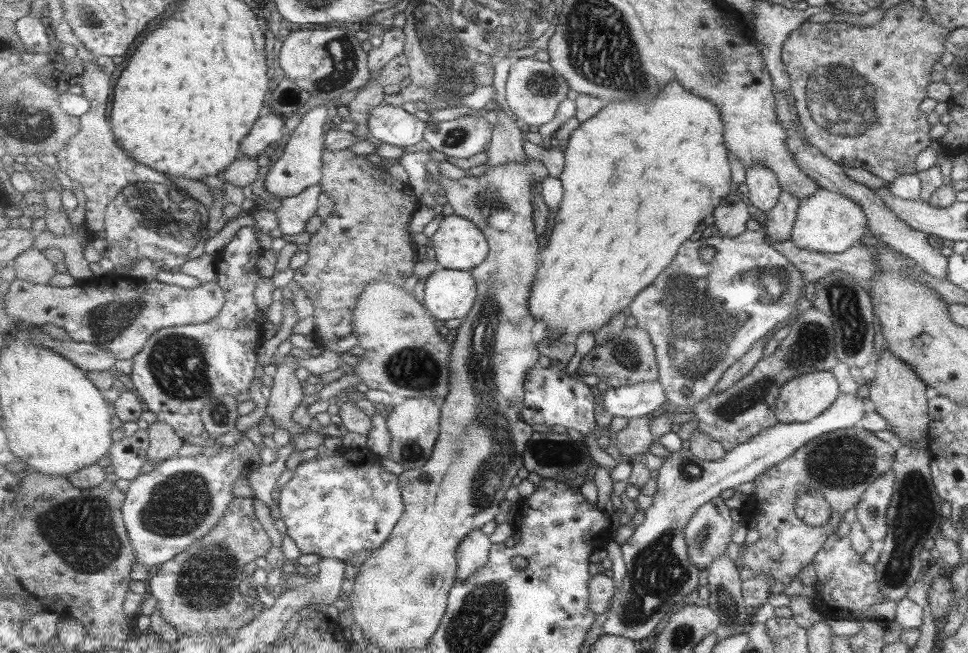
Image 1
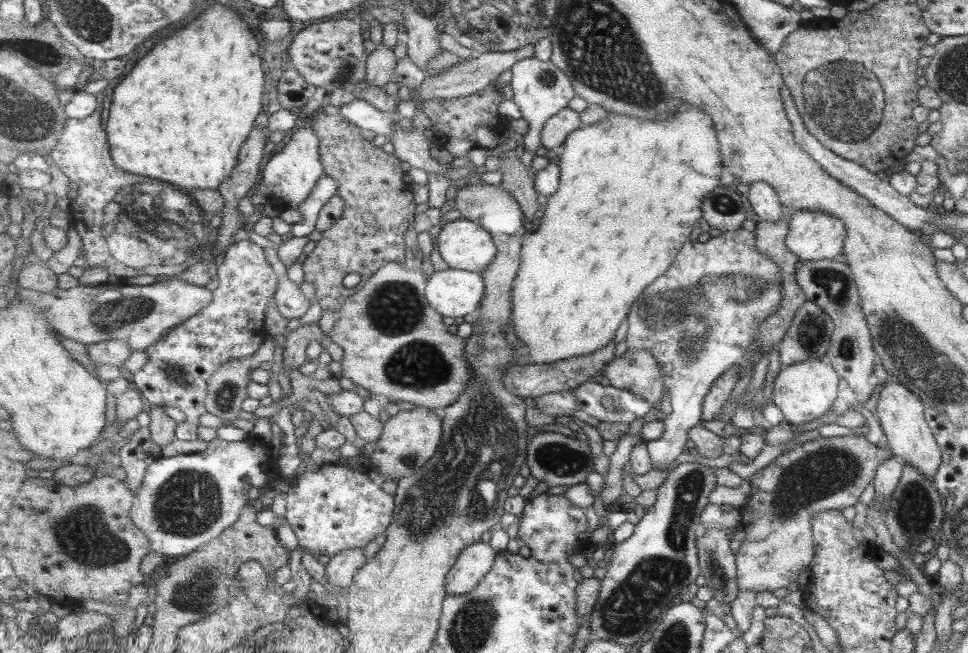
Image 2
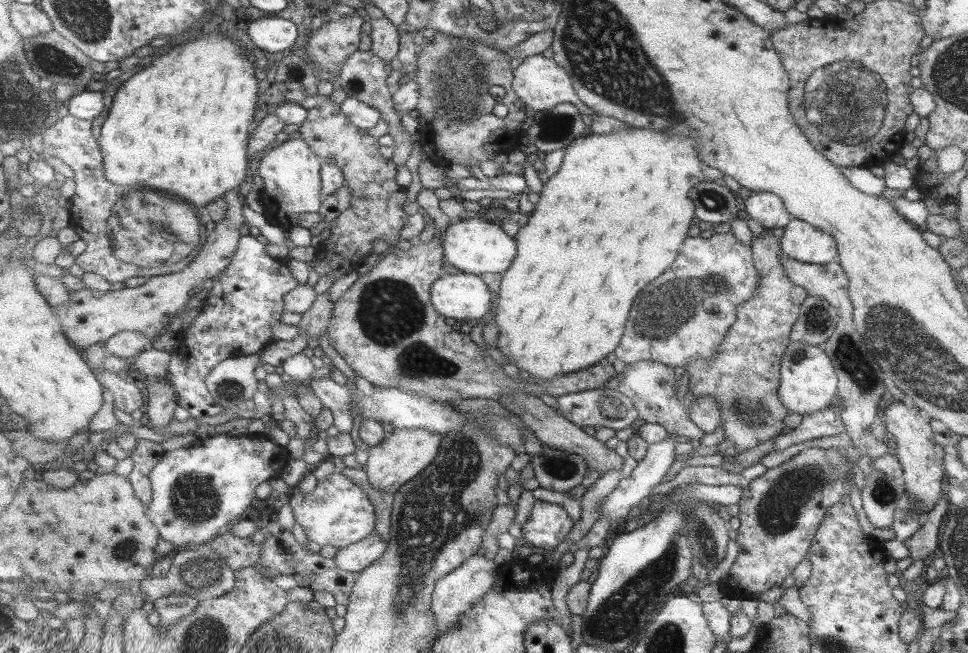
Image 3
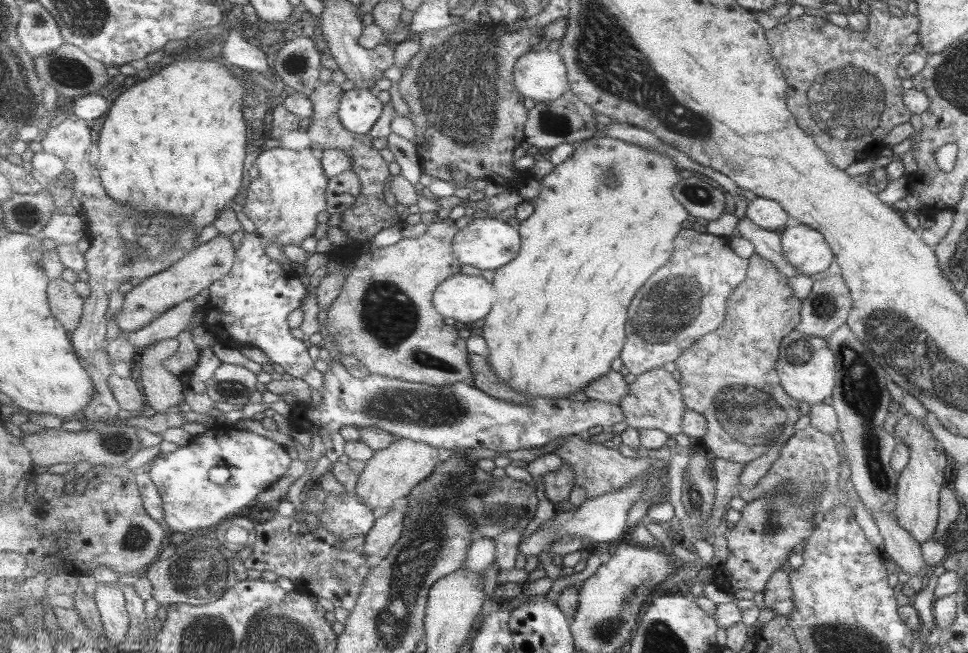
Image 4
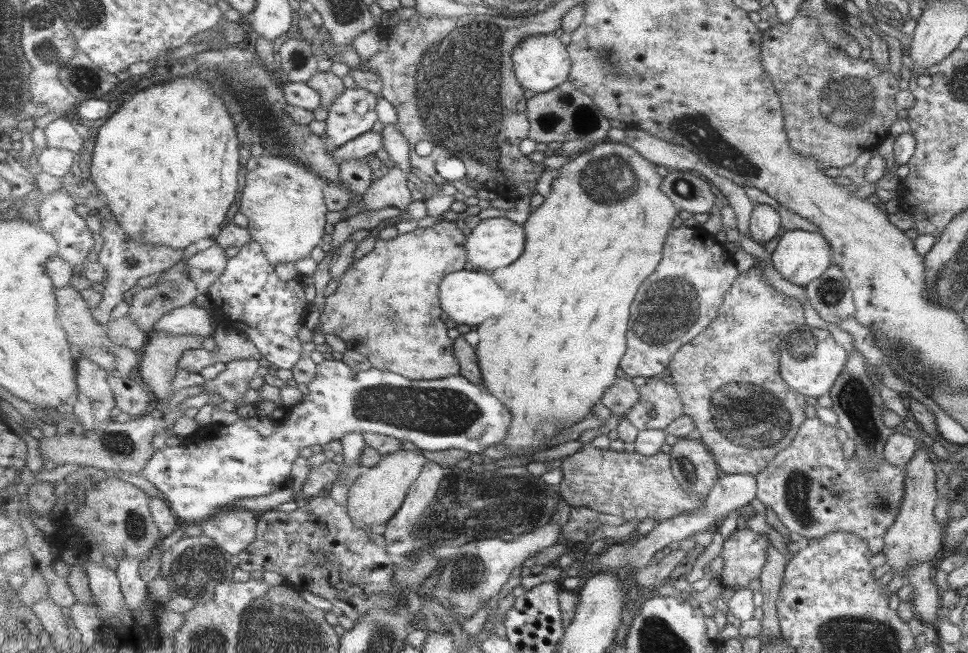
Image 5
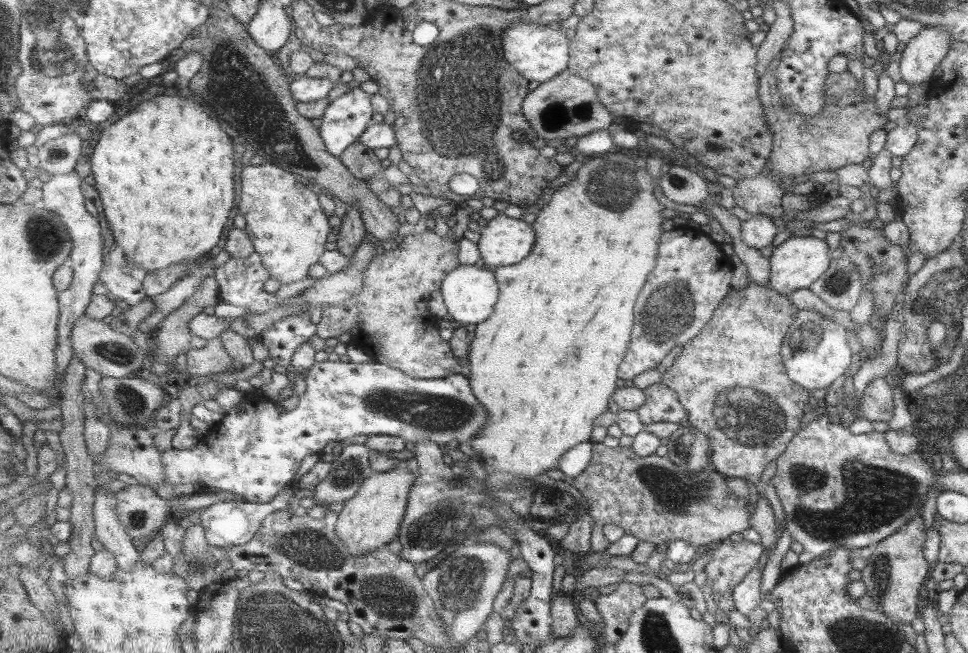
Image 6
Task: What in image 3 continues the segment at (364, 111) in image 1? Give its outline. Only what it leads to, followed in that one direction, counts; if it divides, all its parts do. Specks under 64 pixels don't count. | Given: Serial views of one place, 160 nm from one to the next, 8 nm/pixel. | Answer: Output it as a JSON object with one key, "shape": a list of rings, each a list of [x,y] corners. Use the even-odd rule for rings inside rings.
{"shape":[[[383,16],[380,19],[371,19],[371,51],[379,58],[384,58],[385,62],[393,62],[393,58],[398,58],[400,53],[399,28],[391,20]]]}

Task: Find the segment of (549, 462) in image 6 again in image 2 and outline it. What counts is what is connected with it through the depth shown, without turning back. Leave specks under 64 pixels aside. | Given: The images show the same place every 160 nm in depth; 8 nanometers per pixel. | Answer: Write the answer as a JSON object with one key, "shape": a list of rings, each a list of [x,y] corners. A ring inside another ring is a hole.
{"shape":[[[681,104],[677,114],[671,120],[659,120],[659,122],[610,112],[605,120],[591,124],[591,126],[584,126],[569,134],[563,149],[559,161],[561,169],[559,190],[553,196],[549,196],[548,203],[543,209],[538,223],[535,224],[533,231],[526,236],[525,247],[521,252],[521,271],[513,283],[512,326],[519,340],[525,344],[523,349],[525,352],[531,350],[531,356],[537,364],[551,364],[560,360],[588,355],[613,341],[621,322],[628,319],[632,305],[653,284],[653,280],[660,279],[661,274],[665,274],[669,270],[669,266],[675,262],[677,254],[681,252],[683,244],[689,242],[691,232],[695,230],[699,220],[703,218],[705,196],[722,185],[721,176],[725,171],[724,158],[721,158],[713,118],[707,112],[703,112],[701,108],[695,108],[691,104]]]}

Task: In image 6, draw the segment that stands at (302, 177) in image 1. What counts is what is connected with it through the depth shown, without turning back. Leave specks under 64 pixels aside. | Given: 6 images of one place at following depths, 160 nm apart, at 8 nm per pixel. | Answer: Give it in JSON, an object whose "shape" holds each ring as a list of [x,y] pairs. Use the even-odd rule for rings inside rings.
{"shape":[[[263,162],[260,165],[249,165],[242,169],[240,176],[241,195],[239,214],[246,220],[246,233],[255,245],[256,252],[263,258],[264,265],[271,272],[271,278],[290,284],[309,277],[309,268],[319,262],[325,254],[327,240],[331,234],[329,216],[322,207],[320,193],[309,189],[303,182],[299,182],[297,174],[281,168],[281,165]]]}

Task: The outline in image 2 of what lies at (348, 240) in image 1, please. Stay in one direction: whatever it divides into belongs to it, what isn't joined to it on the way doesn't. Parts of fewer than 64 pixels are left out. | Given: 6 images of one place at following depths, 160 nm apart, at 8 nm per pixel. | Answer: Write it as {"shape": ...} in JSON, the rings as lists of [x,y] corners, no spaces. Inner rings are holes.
{"shape":[[[321,108],[309,119],[309,126],[321,139],[320,153],[324,164],[324,172],[337,180],[338,195],[344,198],[345,208],[341,220],[334,224],[329,231],[317,242],[314,251],[308,255],[303,263],[304,280],[311,283],[316,290],[316,301],[322,310],[332,310],[334,318],[339,320],[341,304],[357,293],[369,283],[372,276],[381,268],[390,263],[399,263],[405,267],[407,260],[406,232],[412,228],[415,220],[415,208],[417,208],[417,196],[413,196],[413,182],[403,180],[406,172],[401,168],[401,159],[395,154],[385,153],[381,147],[371,144],[361,133],[361,128],[347,120],[339,111],[325,112]],[[351,272],[357,272],[360,282],[352,289],[343,286],[343,278]]]}

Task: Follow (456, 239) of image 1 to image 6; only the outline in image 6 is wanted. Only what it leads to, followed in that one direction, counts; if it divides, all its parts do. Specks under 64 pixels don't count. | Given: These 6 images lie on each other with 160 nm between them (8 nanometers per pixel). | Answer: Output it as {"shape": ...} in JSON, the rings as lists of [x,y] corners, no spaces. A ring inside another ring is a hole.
{"shape":[[[497,215],[481,229],[477,244],[480,263],[492,269],[520,264],[533,252],[536,242],[536,229],[531,224]]]}

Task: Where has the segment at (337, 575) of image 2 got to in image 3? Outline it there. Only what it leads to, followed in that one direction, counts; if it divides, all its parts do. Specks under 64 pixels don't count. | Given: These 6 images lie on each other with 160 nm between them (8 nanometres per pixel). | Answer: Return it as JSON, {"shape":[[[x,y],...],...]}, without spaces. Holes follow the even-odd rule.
{"shape":[[[373,532],[369,538],[350,544],[348,548],[339,549],[335,556],[336,563],[339,568],[358,574],[382,558],[387,548],[389,548],[388,542],[385,543]]]}

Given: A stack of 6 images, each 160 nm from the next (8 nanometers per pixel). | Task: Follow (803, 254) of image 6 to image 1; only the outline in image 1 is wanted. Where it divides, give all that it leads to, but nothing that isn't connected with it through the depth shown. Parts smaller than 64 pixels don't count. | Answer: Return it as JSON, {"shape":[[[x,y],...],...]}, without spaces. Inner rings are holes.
{"shape":[[[817,187],[812,195],[800,200],[790,239],[799,249],[837,254],[848,251],[854,244],[860,244],[866,232],[868,232],[868,220],[862,208],[853,199]]]}

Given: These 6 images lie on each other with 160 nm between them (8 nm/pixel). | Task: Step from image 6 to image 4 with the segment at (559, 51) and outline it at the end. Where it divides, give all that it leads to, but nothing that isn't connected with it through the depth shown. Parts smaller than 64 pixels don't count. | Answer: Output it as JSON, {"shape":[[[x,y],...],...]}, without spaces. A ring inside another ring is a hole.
{"shape":[[[530,51],[516,64],[514,76],[517,90],[536,102],[557,100],[571,90],[566,66],[558,51]]]}

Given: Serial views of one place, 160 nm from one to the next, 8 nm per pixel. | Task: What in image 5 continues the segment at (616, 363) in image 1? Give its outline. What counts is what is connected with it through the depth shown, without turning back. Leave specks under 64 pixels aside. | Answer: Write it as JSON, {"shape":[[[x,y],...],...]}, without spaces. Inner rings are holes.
{"shape":[[[653,377],[640,389],[641,400],[623,417],[640,431],[663,430],[684,415],[684,404],[675,385],[664,377]]]}

